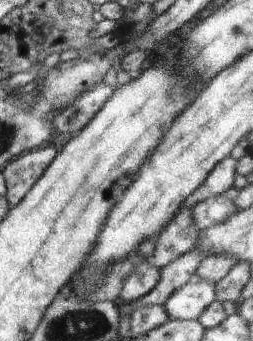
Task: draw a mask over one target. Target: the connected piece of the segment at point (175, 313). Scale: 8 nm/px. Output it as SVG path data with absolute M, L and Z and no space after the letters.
M194 274L182 288L175 290L163 305L170 319L198 321L215 298L215 284Z

